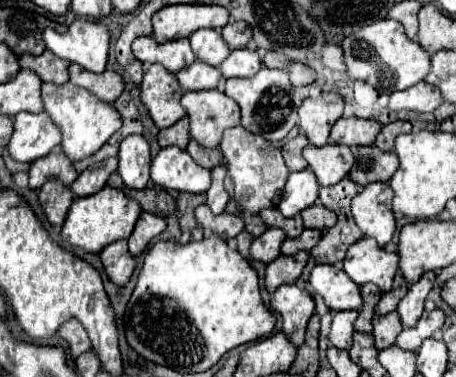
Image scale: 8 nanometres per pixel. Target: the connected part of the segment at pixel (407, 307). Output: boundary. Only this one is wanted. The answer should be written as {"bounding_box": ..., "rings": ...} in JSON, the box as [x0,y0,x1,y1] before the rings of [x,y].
{"bounding_box":[399,270,435,328],"rings":[[[429,270],[427,274],[423,274],[423,278],[419,282],[415,282],[409,292],[405,294],[405,298],[399,302],[399,316],[401,316],[401,322],[405,328],[411,328],[417,324],[417,320],[421,318],[423,314],[423,304],[425,304],[425,298],[429,294],[429,290],[433,288],[435,284],[435,272]]]}

